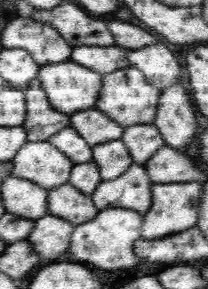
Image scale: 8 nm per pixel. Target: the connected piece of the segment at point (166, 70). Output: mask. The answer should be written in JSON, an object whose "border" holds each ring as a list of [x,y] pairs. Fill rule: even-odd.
{"border":[[[164,44],[129,51],[130,64],[139,68],[150,84],[161,90],[180,82],[182,64]]]}

